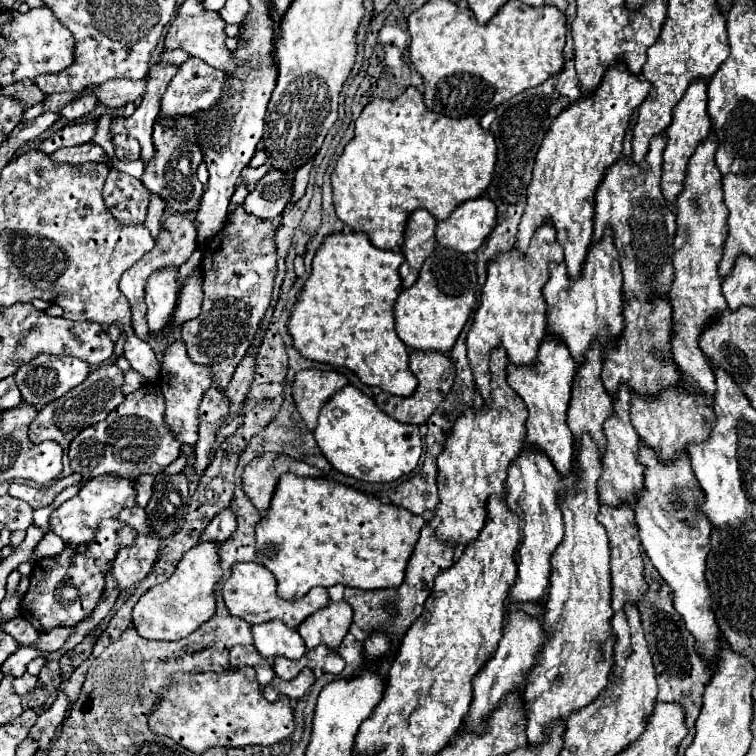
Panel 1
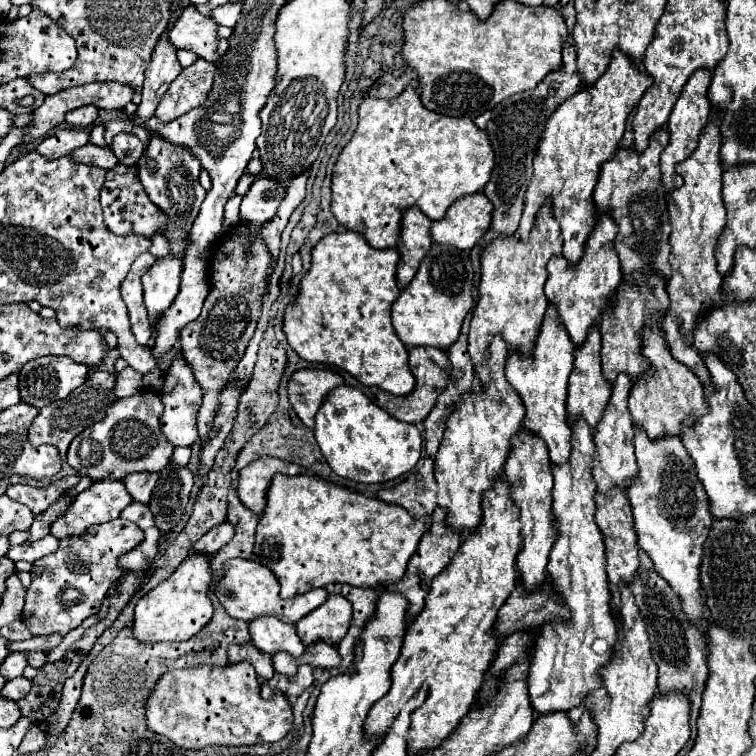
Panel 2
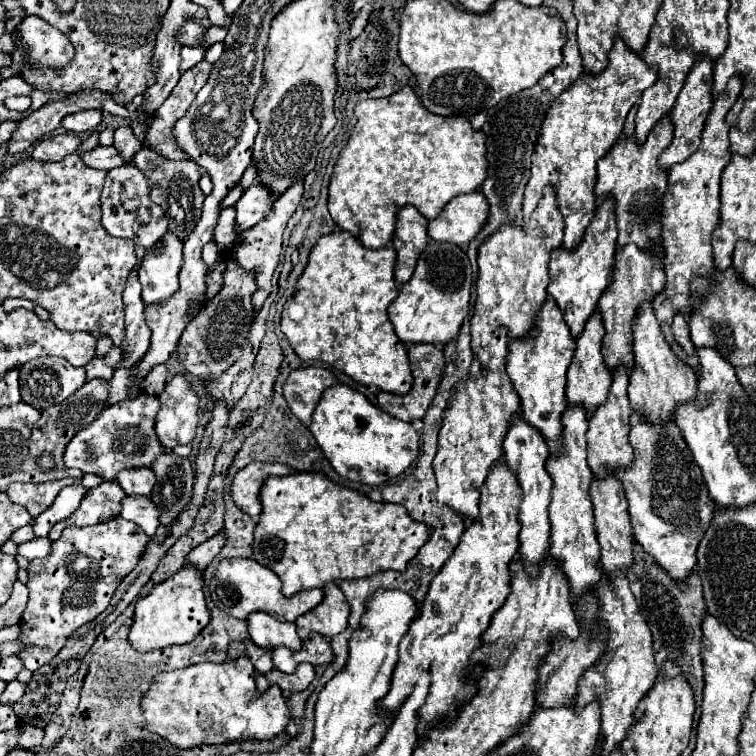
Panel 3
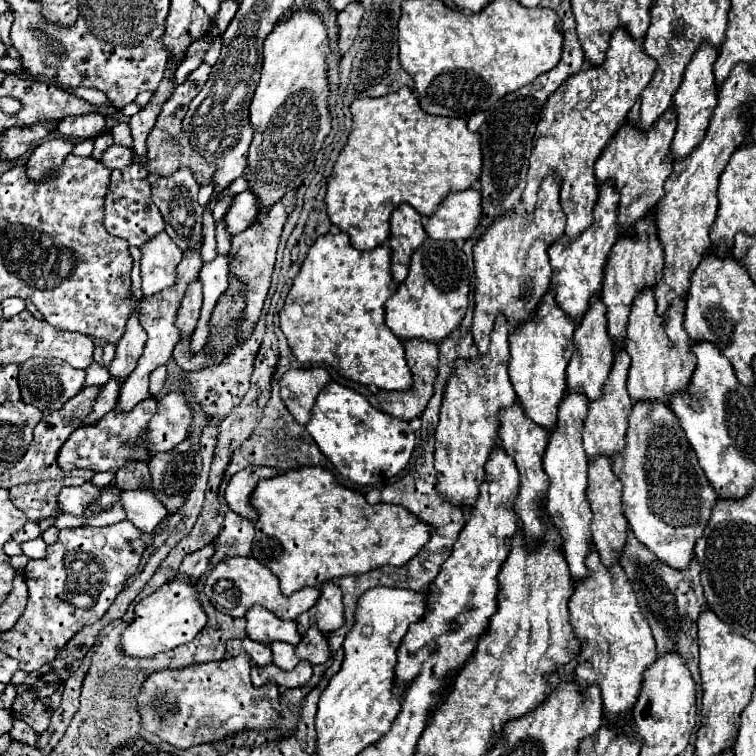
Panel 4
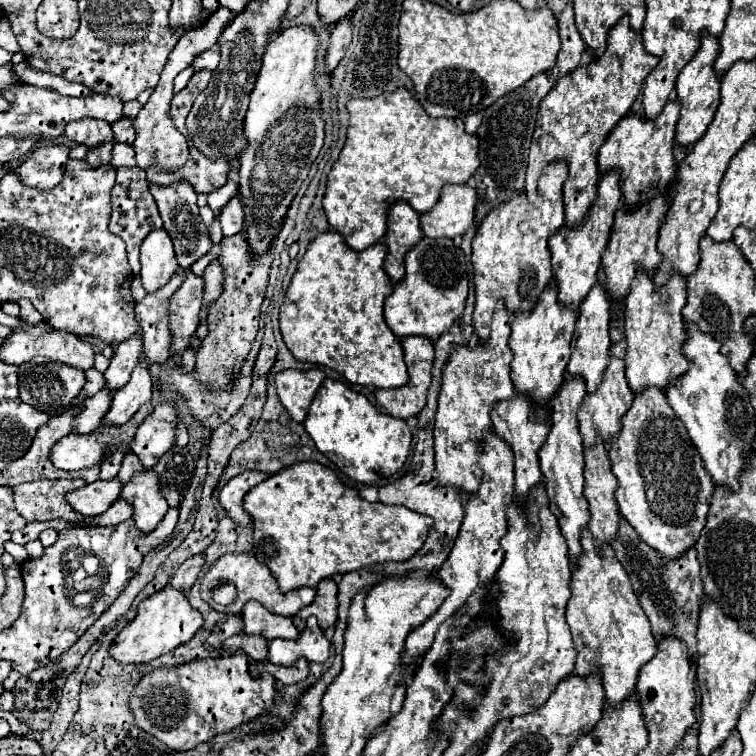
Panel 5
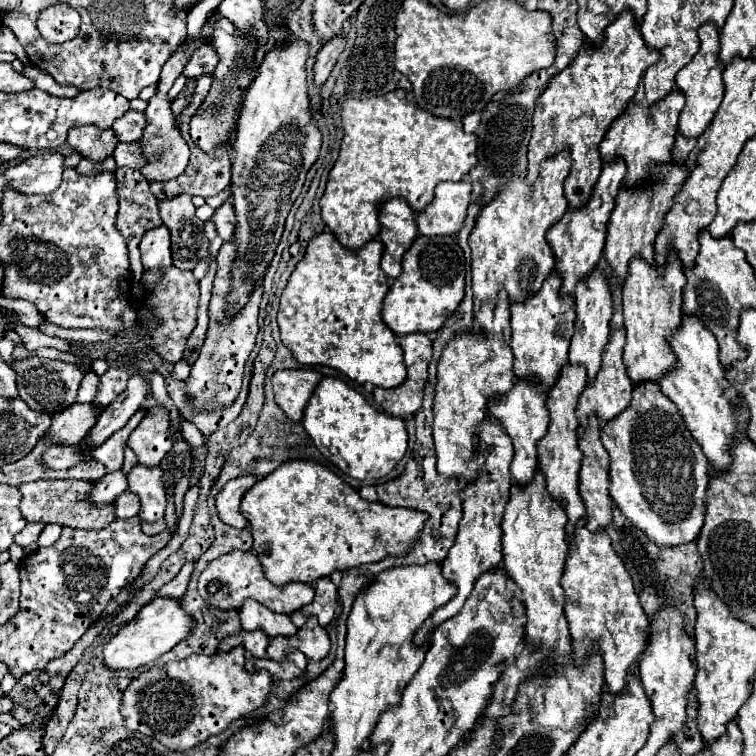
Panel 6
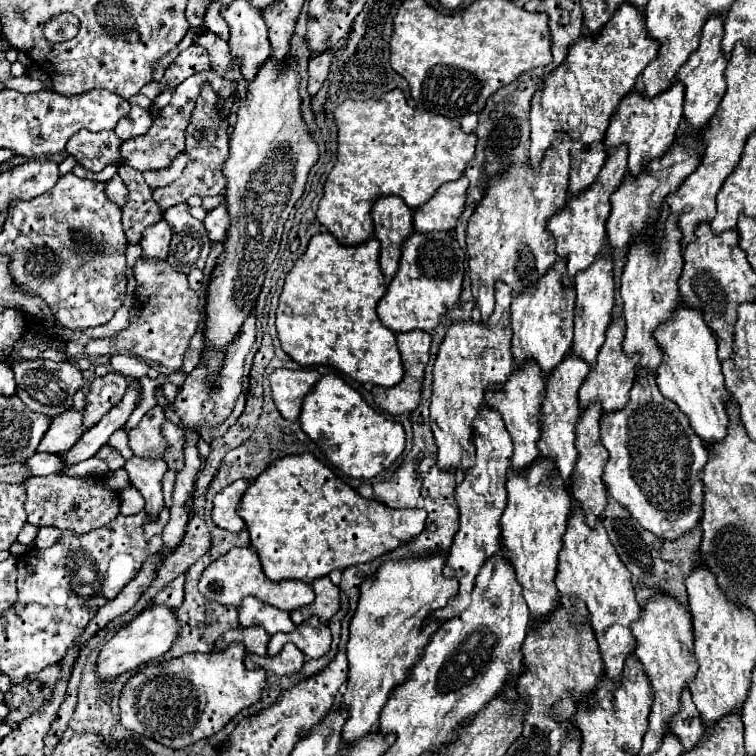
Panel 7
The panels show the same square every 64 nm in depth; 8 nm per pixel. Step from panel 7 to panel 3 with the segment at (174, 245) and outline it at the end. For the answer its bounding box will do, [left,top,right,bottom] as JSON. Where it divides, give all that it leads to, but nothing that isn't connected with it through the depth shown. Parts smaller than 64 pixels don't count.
[134,146,206,240]

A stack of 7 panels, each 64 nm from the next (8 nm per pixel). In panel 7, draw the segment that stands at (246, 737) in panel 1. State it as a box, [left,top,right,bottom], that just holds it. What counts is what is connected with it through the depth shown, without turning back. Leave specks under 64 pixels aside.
[120,642,266,750]

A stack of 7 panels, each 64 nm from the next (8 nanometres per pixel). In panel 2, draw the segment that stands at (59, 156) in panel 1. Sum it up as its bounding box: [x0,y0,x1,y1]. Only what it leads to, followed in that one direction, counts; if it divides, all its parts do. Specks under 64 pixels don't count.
[68,144,118,170]

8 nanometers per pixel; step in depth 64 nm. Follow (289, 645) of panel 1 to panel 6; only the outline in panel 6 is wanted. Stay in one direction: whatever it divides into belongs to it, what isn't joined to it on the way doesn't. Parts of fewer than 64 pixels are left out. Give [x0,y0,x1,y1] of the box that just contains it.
[240,600,298,638]

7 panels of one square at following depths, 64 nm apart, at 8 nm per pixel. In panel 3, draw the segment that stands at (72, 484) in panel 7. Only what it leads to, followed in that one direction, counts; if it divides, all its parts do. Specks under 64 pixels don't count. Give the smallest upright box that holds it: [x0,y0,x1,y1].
[6,478,80,518]

